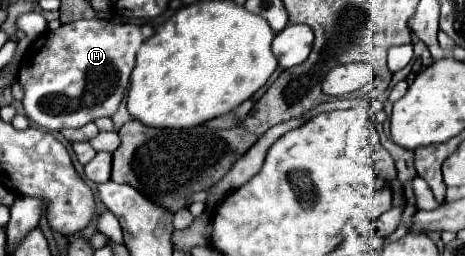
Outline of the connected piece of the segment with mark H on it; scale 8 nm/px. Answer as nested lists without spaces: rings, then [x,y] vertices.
[[[80,19],[62,25],[56,31],[42,33],[24,53],[18,83],[24,89],[24,111],[26,117],[36,121],[46,131],[60,131],[64,127],[82,127],[98,117],[112,117],[126,93],[130,83],[130,73],[134,69],[134,59],[140,45],[154,35],[150,25],[114,25],[104,19]]]

